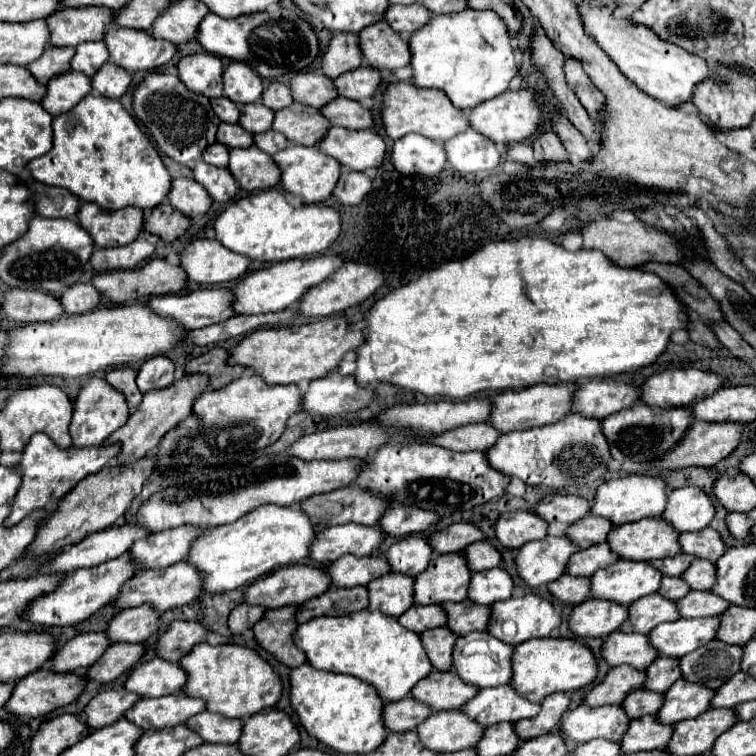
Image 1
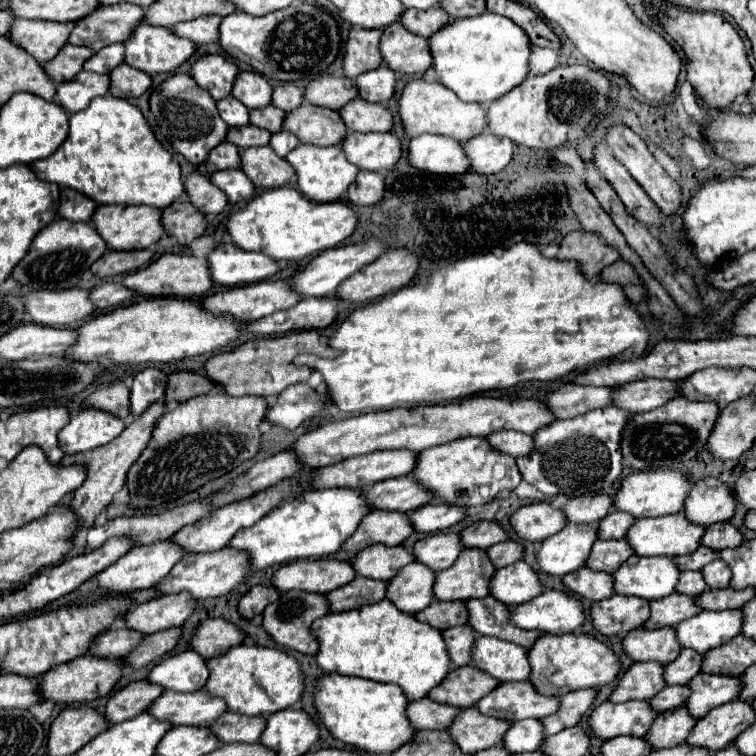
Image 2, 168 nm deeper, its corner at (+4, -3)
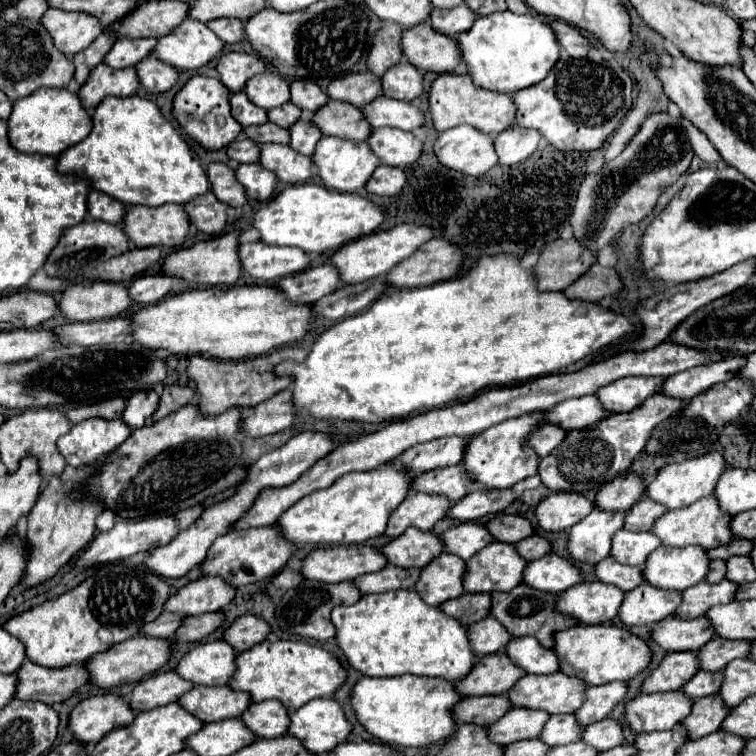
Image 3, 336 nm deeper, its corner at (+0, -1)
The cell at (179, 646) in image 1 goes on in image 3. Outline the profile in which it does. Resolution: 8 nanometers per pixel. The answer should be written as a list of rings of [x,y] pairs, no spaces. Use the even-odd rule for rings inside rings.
[[[241,616],[237,618],[225,632],[223,640],[235,648],[235,652],[243,652],[253,644],[261,642],[269,634],[267,622],[257,616]]]

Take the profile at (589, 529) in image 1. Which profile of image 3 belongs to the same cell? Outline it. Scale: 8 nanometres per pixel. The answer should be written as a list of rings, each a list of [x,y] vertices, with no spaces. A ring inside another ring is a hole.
[[[641,498],[635,506],[631,506],[631,510],[627,510],[623,528],[631,530],[631,532],[645,532],[651,530],[653,522],[663,516],[667,512],[665,506],[659,506],[657,502],[651,502],[649,498]]]

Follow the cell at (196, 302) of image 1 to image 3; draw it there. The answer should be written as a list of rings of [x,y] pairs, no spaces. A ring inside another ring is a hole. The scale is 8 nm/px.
[[[321,264],[313,266],[307,270],[301,270],[299,274],[291,274],[287,278],[281,278],[275,286],[291,298],[291,302],[315,302],[323,298],[325,294],[331,294],[341,286],[337,272],[331,264]]]

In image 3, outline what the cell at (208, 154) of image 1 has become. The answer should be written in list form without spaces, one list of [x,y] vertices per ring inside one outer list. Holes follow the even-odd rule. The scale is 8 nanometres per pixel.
[[[239,136],[237,140],[233,140],[233,142],[227,146],[227,156],[229,156],[229,159],[241,164],[258,163],[260,150],[259,144],[251,142],[251,140],[245,138],[245,136]]]

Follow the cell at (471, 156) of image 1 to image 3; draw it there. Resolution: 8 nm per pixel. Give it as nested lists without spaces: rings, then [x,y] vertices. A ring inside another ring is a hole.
[[[509,126],[493,138],[493,146],[499,158],[499,166],[511,166],[515,162],[527,160],[539,146],[539,132],[523,130],[519,126]]]

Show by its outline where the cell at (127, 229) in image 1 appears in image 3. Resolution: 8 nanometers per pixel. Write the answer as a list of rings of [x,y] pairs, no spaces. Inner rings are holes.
[[[143,204],[127,206],[125,218],[123,218],[123,230],[135,248],[147,248],[147,246],[179,248],[189,234],[189,218],[187,218],[183,206],[179,206],[179,204],[163,204],[157,208],[143,206]]]

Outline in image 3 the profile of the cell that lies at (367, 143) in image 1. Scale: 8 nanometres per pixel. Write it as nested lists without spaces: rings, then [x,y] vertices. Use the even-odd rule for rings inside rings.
[[[375,128],[367,138],[369,148],[387,166],[409,166],[419,154],[423,142],[413,134],[399,128]]]

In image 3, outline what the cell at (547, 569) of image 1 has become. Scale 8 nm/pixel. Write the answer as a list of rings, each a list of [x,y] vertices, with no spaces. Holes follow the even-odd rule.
[[[595,510],[567,530],[567,552],[573,562],[597,564],[611,550],[613,534],[623,526],[625,512]]]

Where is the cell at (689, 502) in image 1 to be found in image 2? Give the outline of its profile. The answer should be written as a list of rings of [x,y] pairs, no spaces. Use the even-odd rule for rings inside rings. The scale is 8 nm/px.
[[[717,478],[699,480],[685,502],[687,518],[703,526],[727,522],[735,514],[735,508],[735,490]]]

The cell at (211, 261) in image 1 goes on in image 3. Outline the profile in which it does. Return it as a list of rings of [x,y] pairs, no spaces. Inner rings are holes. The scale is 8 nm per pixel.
[[[253,227],[243,230],[238,242],[243,274],[263,282],[275,282],[289,274],[297,274],[309,264],[309,256],[299,248],[263,244]]]

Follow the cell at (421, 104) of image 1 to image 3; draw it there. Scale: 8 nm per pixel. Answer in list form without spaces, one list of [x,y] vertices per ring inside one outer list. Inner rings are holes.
[[[453,72],[441,74],[433,80],[433,84],[429,88],[429,110],[433,114],[435,130],[447,130],[447,128],[455,128],[459,124],[469,124],[491,136],[503,132],[507,126],[511,126],[513,116],[515,116],[513,100],[507,94],[479,90],[473,86],[469,76],[459,76]]]

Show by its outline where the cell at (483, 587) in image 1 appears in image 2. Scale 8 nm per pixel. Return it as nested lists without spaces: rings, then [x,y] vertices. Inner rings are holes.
[[[525,562],[499,568],[491,580],[491,596],[503,600],[503,604],[509,606],[529,602],[543,592],[545,588],[539,582],[537,570],[533,570]]]

